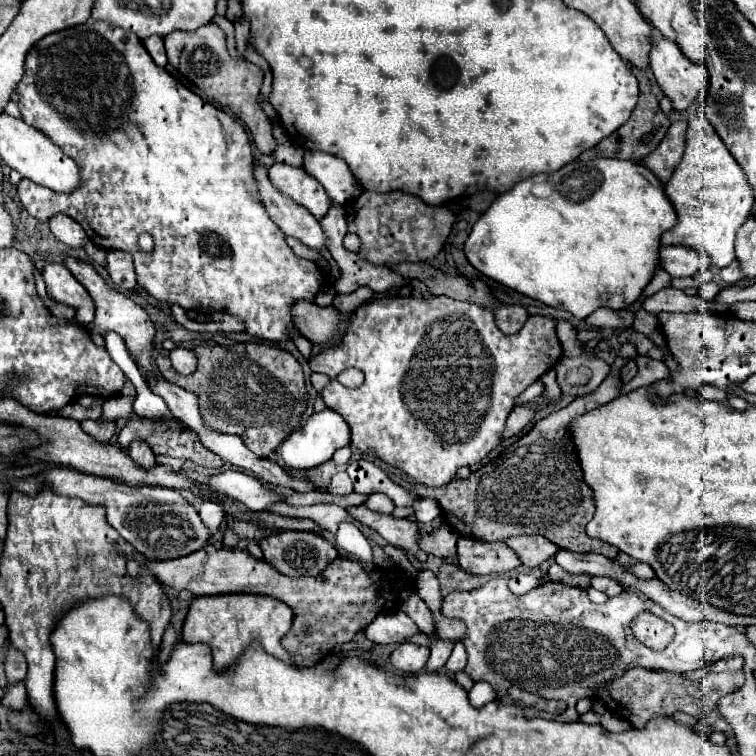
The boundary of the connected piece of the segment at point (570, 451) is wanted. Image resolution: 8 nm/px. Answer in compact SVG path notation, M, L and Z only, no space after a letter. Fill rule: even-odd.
M612 372L598 386L596 392L576 398L566 408L548 414L538 420L534 428L518 442L508 446L496 460L472 472L468 480L450 482L446 488L430 488L414 484L412 492L418 498L434 498L448 526L460 536L472 536L484 542L504 542L510 536L540 534L562 550L570 552L594 552L608 558L618 556L618 548L592 540L584 528L594 516L594 492L586 484L580 458L570 434L570 422L586 412L600 408L620 396L620 378ZM452 516L456 522L452 522Z

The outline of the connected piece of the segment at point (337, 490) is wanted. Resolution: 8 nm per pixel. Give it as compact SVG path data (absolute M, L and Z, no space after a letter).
M338 472L338 474L334 474L332 476L332 480L330 480L330 486L328 486L328 492L330 494L350 494L354 488L352 488L352 480L350 480L350 476L346 474L346 472Z

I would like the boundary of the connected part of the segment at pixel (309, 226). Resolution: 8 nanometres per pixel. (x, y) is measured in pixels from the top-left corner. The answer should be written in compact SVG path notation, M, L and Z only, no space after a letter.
M256 164L254 176L258 182L262 204L266 206L270 218L280 226L280 230L286 236L298 238L310 250L322 254L322 250L328 248L326 246L328 240L326 240L326 234L324 234L320 222L316 218L312 218L312 214L308 214L308 210L294 206L294 202L290 198L280 196L278 190L270 184L268 172L264 166Z

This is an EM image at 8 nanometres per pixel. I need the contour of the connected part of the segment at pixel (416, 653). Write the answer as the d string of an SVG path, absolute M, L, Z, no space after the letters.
M404 642L400 646L396 646L396 650L390 656L390 664L404 672L404 674L414 674L420 672L430 656L430 648L428 646L418 646L412 642Z

